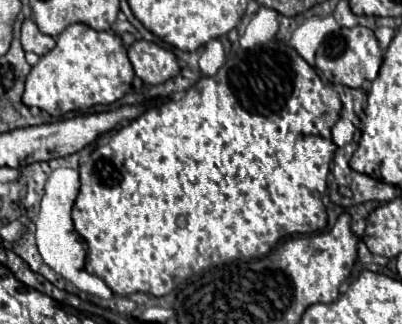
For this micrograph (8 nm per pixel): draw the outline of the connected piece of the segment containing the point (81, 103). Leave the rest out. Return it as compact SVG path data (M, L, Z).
M75 23L57 37L57 45L27 75L23 103L39 107L51 117L63 117L71 111L87 111L93 105L109 105L121 99L131 89L133 77L133 65L119 35Z

